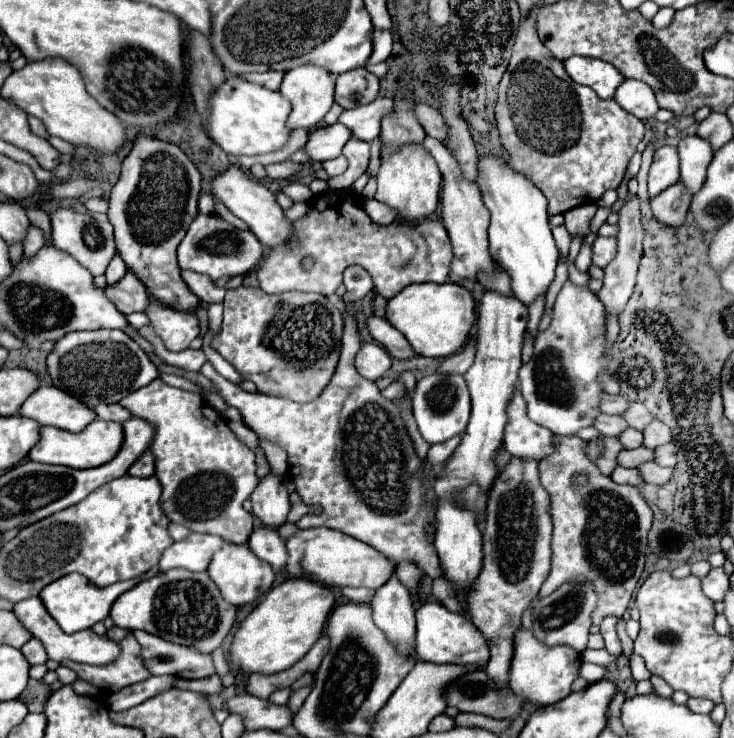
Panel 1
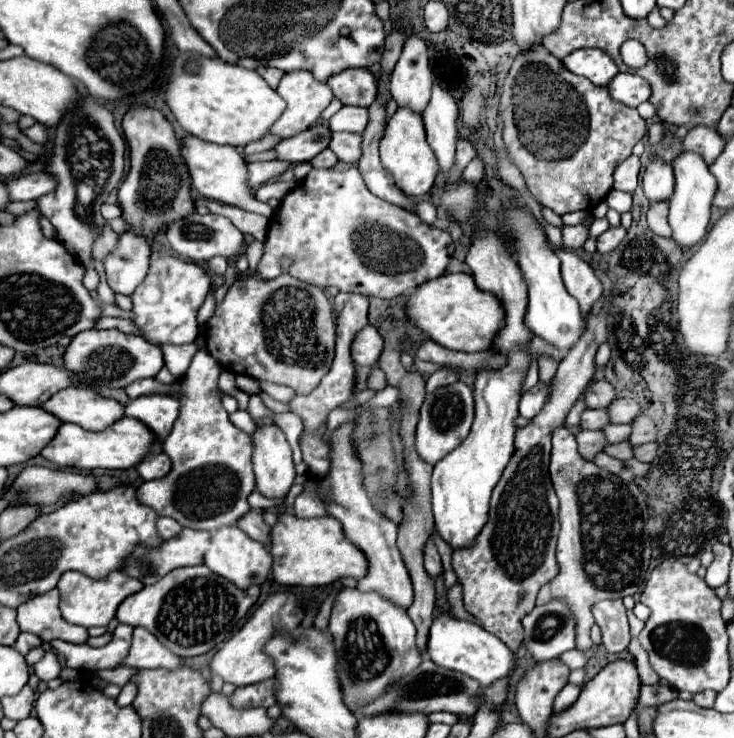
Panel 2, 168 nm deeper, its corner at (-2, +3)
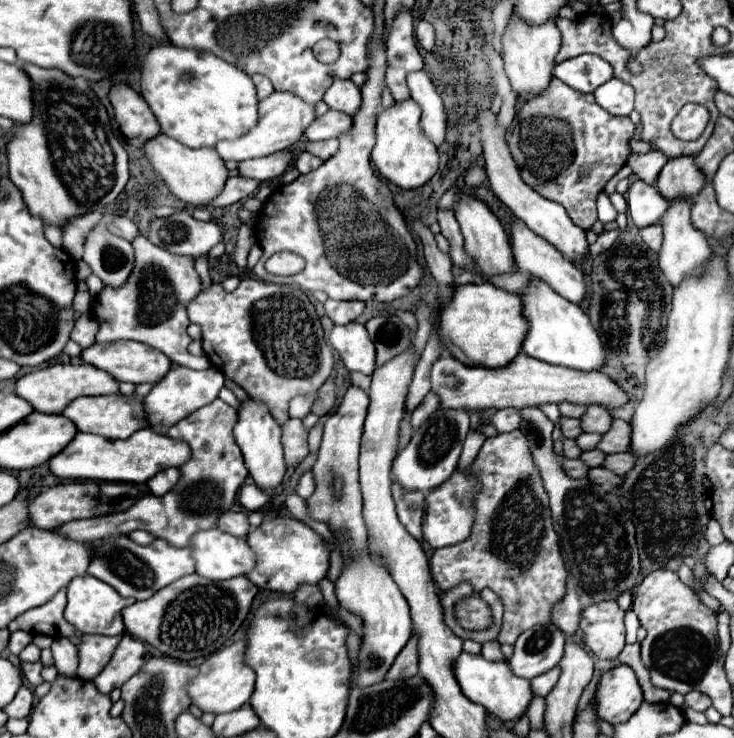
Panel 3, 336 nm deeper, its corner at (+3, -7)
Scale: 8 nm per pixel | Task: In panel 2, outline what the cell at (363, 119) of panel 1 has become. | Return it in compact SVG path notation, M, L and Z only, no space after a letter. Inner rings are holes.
M342 106L328 122L332 132L356 132L362 134L370 122L368 108L360 106Z

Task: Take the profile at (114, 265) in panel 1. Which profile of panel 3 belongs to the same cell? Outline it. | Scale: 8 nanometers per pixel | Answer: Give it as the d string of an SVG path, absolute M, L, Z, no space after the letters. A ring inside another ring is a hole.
M93 210L89 214L71 218L69 222L65 222L61 226L63 232L63 248L75 258L81 260L81 248L85 242L85 232L89 232L89 228L93 228L93 224L97 224L97 220L101 220L103 212L101 210Z

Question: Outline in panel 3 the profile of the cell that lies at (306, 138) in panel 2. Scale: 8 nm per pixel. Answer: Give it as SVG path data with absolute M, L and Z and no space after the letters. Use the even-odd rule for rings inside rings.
M275 152L273 156L263 156L263 158L253 158L253 160L243 160L237 170L241 178L253 178L253 180L273 180L281 176L291 164L291 154L289 152Z

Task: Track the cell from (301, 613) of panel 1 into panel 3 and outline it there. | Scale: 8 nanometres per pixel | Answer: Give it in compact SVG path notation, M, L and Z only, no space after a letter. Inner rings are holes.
M235 642L221 652L213 654L207 658L199 674L191 680L187 686L187 694L191 698L191 704L197 706L201 712L211 712L211 714L223 714L223 712L233 712L239 710L249 696L253 694L253 684L255 684L255 672L243 664L243 652L245 652L245 642Z

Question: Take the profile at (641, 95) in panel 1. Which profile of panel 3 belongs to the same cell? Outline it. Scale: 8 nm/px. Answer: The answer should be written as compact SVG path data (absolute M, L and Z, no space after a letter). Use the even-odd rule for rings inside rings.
M611 78L593 92L597 104L613 116L629 116L633 112L633 86Z

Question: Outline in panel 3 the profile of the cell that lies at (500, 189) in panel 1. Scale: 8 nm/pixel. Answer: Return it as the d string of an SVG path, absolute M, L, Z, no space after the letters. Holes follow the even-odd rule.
M533 278L523 300L523 314L531 324L531 330L523 342L523 352L531 358L537 358L547 364L575 368L583 372L601 370L605 364L605 350L597 336L597 330L591 326L589 316L569 300L557 296L545 282Z

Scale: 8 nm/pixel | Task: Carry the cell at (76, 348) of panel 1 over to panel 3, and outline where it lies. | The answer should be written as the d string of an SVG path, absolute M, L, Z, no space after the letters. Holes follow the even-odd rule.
M119 340L113 344L93 344L91 348L81 352L81 358L83 358L83 362L89 362L91 366L107 370L119 382L133 382L133 384L141 384L141 382L157 384L171 370L171 360L163 352L157 352L157 350L149 348L147 344L129 342L129 340Z

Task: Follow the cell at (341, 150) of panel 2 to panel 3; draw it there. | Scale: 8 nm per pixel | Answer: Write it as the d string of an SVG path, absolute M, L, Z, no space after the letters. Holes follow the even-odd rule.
M329 138L329 140L321 140L321 142L307 142L305 150L311 152L313 156L319 156L321 160L327 160L329 156L333 156L333 152L337 152L339 140L337 138Z

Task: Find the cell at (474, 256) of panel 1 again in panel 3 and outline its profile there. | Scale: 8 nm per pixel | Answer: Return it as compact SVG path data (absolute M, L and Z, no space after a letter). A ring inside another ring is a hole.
M411 72L407 76L407 86L411 98L421 106L423 132L429 136L429 140L433 140L435 146L439 146L445 140L445 122L447 122L441 96L437 94L427 72Z

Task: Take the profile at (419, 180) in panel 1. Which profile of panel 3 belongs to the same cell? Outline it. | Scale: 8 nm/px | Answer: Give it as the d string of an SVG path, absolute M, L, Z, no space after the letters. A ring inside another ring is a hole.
M415 100L393 102L393 106L381 110L377 118L377 144L371 152L371 160L385 180L405 190L423 186L437 172L439 154L419 126L419 108Z

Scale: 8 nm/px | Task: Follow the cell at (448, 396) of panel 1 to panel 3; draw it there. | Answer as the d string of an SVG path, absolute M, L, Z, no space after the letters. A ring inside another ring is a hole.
M435 410L425 424L421 424L419 430L413 432L411 442L397 454L393 468L391 468L391 478L395 484L399 484L403 490L417 490L417 492L431 492L433 488L441 486L457 468L457 460L465 442L465 436L469 432L469 414L467 412L445 412L445 410Z

